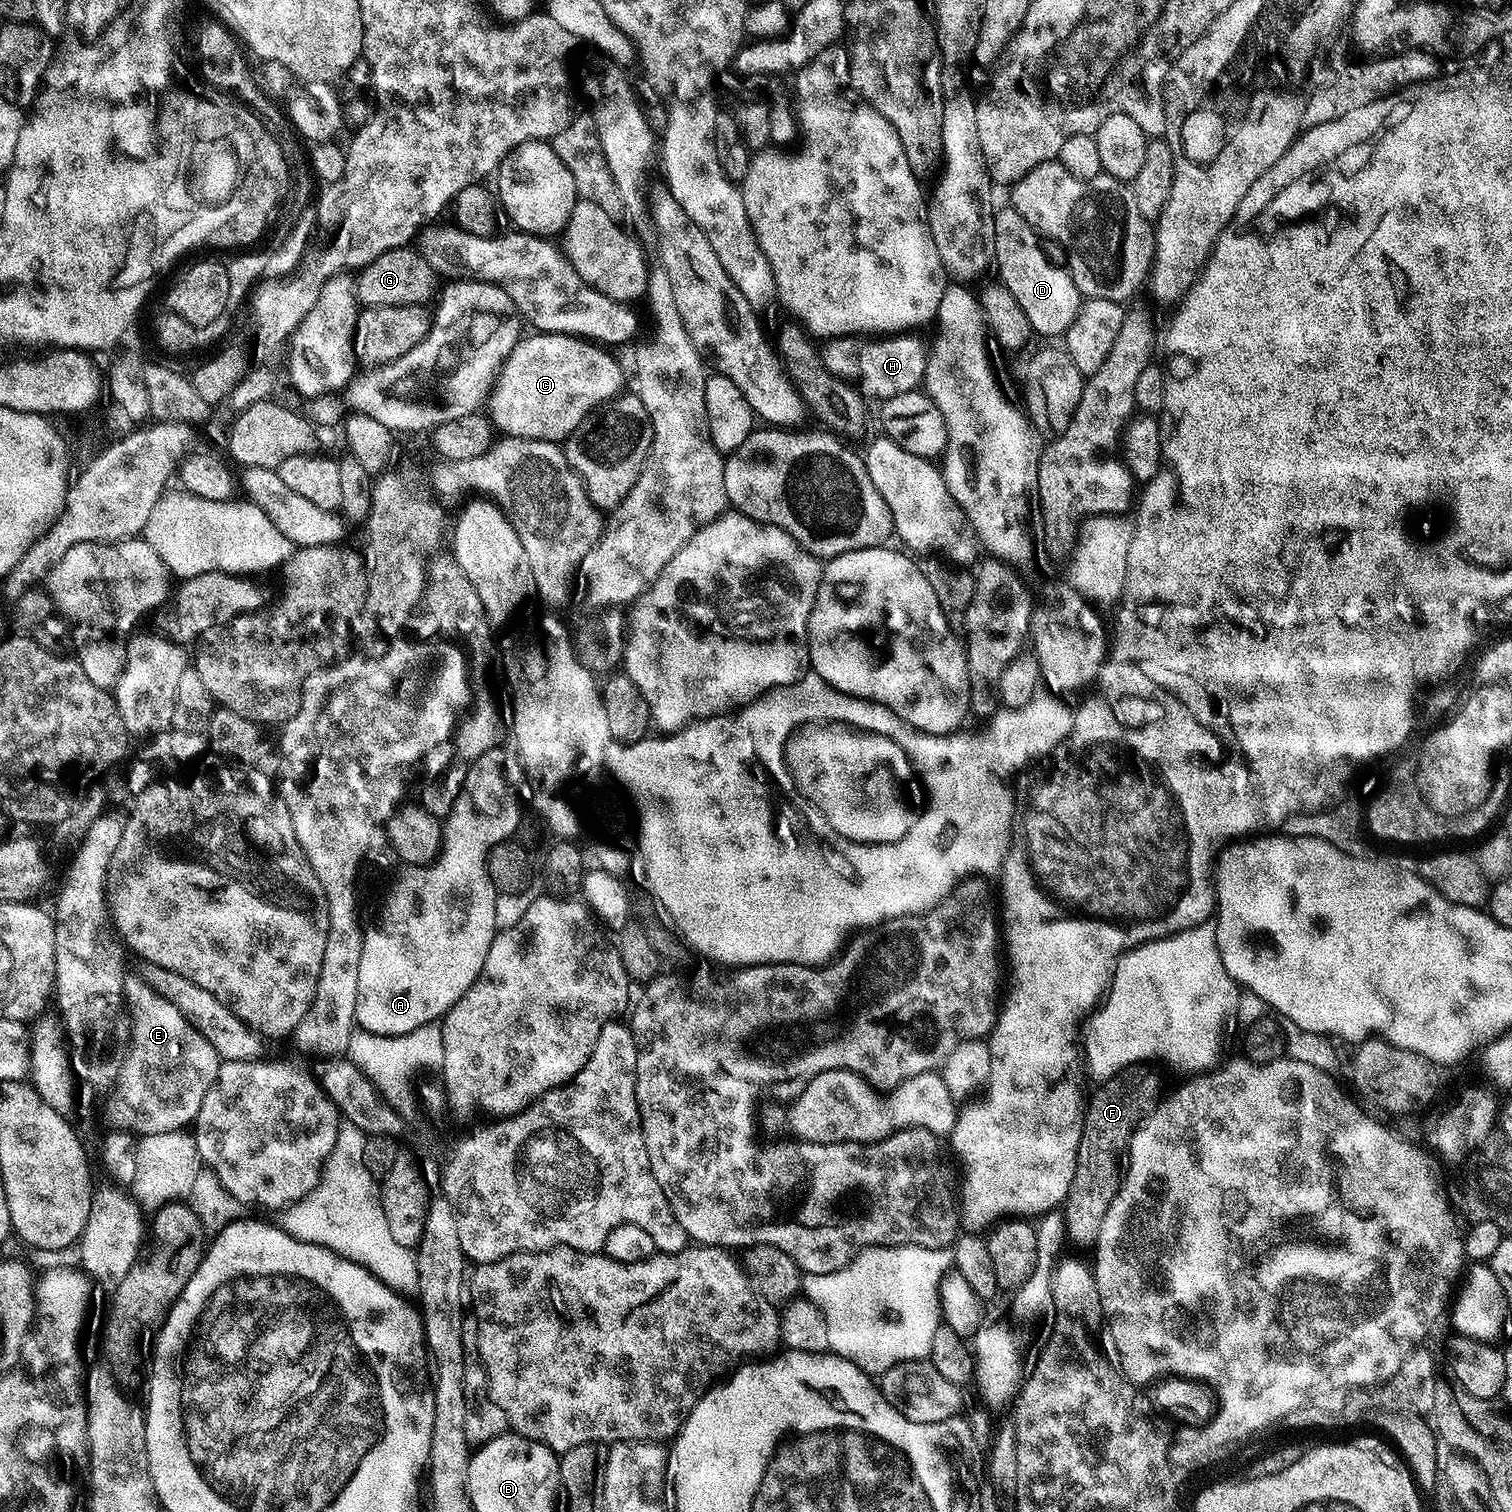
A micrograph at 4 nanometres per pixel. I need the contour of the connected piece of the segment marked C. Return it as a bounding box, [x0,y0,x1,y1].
[486,332,624,442]

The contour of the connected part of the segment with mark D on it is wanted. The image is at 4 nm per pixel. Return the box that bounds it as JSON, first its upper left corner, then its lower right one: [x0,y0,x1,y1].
[992,206,1082,337]

